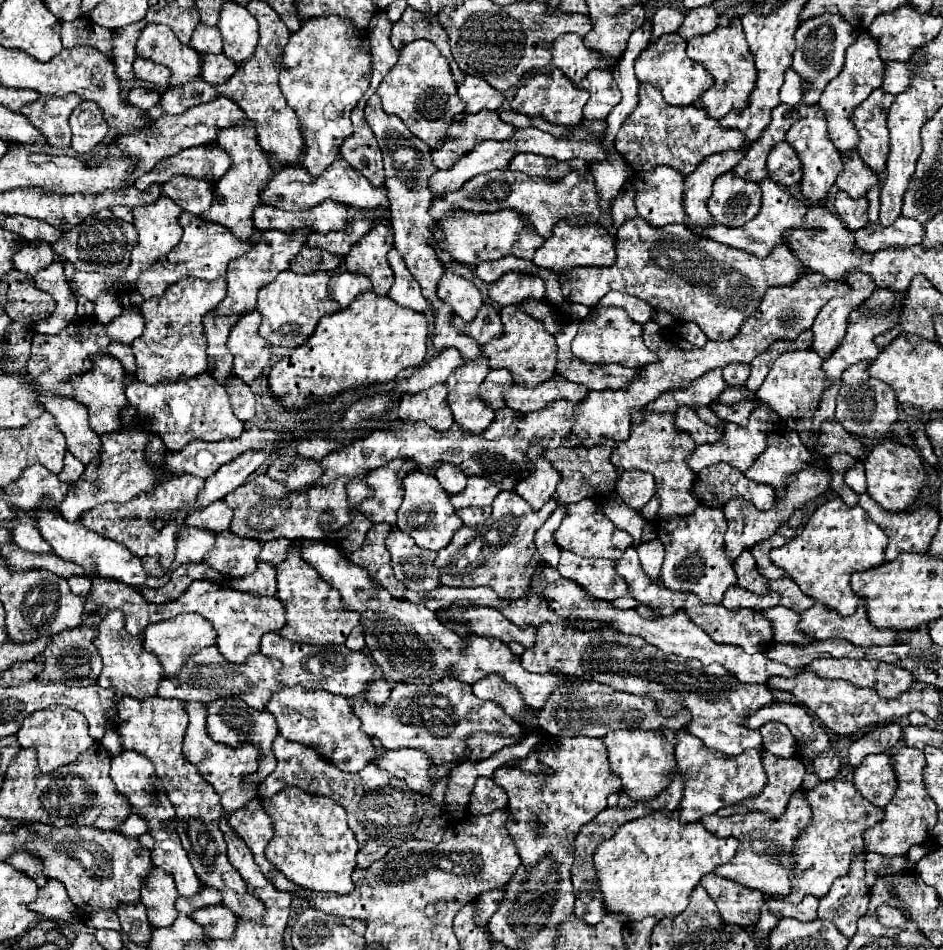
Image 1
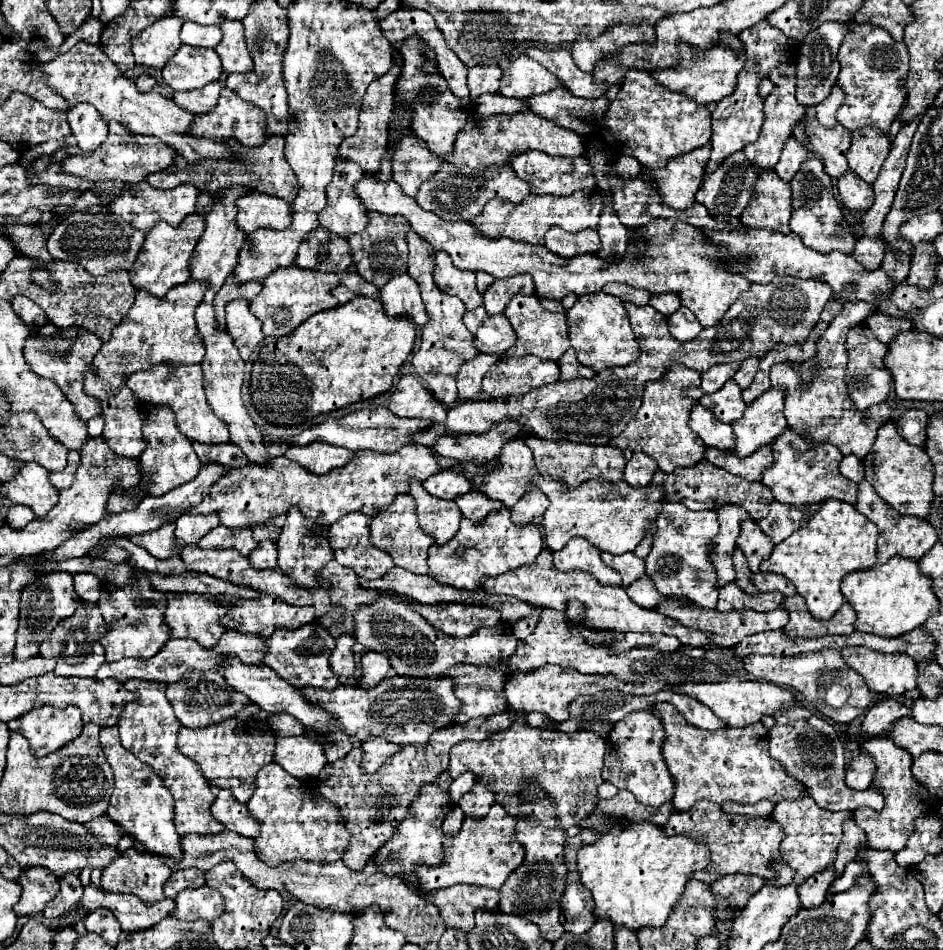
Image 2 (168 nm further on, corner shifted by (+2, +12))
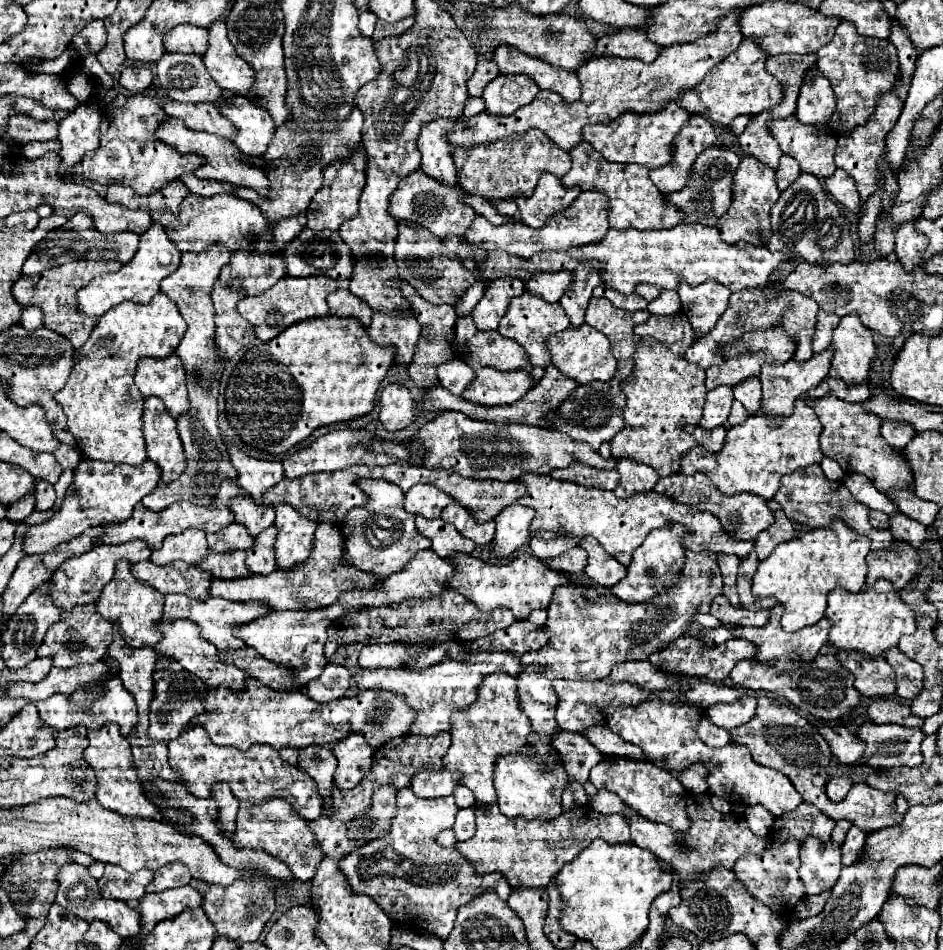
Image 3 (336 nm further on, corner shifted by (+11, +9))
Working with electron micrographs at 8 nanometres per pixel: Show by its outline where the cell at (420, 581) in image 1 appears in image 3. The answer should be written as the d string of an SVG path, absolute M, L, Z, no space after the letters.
M362 479L360 487L370 497L370 501L360 509L348 511L340 529L346 541L350 563L354 567L360 567L360 571L376 573L384 579L392 573L402 571L416 555L416 551L430 547L430 543L428 537L416 531L414 515L404 509L404 493L400 491L400 487L374 479Z

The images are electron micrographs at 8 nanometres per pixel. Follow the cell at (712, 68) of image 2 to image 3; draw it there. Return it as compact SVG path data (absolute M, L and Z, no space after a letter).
M744 39L734 53L730 53L724 61L712 67L712 71L708 71L708 75L694 89L684 91L676 99L676 103L684 107L690 115L706 115L718 125L730 125L732 119L738 115L756 115L768 107L774 107L776 103L780 103L782 91L780 83L776 83L776 79L772 79L772 75L764 71L764 61L766 55L752 41Z

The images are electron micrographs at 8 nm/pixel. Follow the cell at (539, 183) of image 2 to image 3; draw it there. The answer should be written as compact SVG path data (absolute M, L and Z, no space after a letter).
M542 173L532 195L530 197L520 195L516 199L520 219L522 223L538 229L546 223L548 215L566 209L578 197L578 193L580 187L564 187L556 175Z

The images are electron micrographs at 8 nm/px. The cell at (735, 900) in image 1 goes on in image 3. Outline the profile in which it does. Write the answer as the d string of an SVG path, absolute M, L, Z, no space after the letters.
M768 839L766 843L766 853L762 855L744 855L736 861L734 873L736 877L744 883L748 893L760 901L762 905L778 911L778 913L790 913L796 903L804 895L804 885L800 883L798 877L798 867L800 867L800 843L796 841L778 841L778 839Z

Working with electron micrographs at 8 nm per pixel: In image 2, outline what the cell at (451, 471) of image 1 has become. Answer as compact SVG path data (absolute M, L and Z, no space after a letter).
M443 470L439 474L429 476L429 480L423 482L423 488L431 496L439 496L443 500L453 500L453 498L469 492L471 484L467 484L467 478L463 474L457 474L453 470Z

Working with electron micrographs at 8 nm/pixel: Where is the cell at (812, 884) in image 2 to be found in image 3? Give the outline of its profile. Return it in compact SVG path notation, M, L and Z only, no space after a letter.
M806 839L802 849L800 849L800 859L802 859L802 865L798 869L800 873L800 879L806 887L806 895L818 895L826 889L832 889L836 879L840 877L840 847L832 847L832 843L820 843L818 839Z

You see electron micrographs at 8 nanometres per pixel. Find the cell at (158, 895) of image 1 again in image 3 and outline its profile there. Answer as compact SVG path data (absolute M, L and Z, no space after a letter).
M106 863L104 875L98 881L100 895L106 899L122 899L132 907L140 905L140 899L146 895L146 887L152 881L154 871L140 869L136 873L128 873L122 867Z

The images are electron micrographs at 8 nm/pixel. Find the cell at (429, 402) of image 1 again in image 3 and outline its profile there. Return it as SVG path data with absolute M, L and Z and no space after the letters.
M390 383L384 387L380 395L380 423L388 431L400 431L408 427L416 419L418 403L412 397L410 389L398 383Z

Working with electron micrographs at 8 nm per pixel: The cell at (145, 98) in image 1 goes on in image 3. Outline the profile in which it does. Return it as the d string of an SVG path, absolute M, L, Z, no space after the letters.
M128 67L120 75L120 87L132 93L142 93L150 83L152 83L152 71L148 67Z

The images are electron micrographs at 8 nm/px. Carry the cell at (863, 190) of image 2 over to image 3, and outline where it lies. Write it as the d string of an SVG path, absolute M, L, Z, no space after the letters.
M838 169L832 177L826 179L826 189L838 203L842 203L852 213L858 213L862 209L862 201L856 191L854 179L844 169Z

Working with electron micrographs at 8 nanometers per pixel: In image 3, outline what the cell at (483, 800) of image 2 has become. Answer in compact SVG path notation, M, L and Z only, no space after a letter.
M474 805L458 809L456 823L454 823L452 829L454 829L458 841L466 841L466 839L470 839L474 835L474 831L476 831L476 825L474 825Z

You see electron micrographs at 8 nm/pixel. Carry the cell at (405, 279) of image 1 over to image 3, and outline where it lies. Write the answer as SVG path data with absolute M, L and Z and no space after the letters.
M374 311L368 333L370 339L380 345L394 345L394 361L408 365L414 355L416 339L420 337L420 323L408 311L396 311L396 315Z

